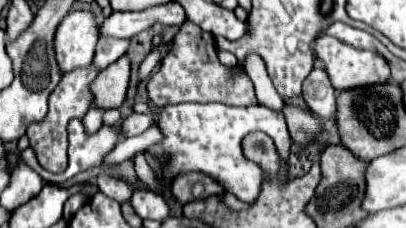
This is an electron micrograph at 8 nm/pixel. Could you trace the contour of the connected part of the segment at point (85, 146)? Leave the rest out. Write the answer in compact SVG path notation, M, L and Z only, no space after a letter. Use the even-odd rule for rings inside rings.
M71 119L67 131L69 131L69 165L67 165L67 169L63 173L45 171L37 163L31 147L21 151L21 159L33 171L37 171L47 183L61 183L61 181L71 179L79 171L85 171L85 169L89 169L93 165L101 165L103 157L117 145L117 139L119 139L119 133L113 127L101 127L95 135L87 135L83 131L81 119Z

